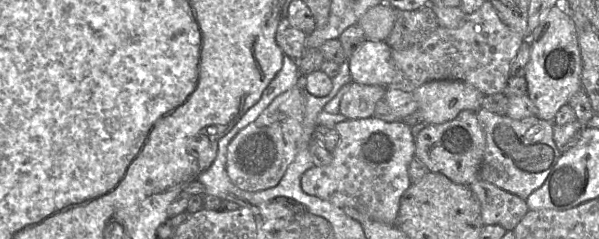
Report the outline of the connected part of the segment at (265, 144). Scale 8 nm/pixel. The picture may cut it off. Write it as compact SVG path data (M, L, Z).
M302 77L301 84L278 95L255 121L241 129L229 142L226 171L231 182L245 191L275 187L296 154L307 149L317 126L317 123L307 124Z

